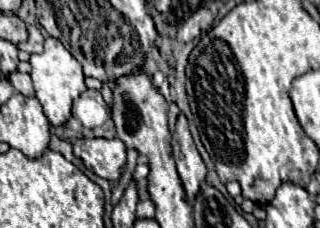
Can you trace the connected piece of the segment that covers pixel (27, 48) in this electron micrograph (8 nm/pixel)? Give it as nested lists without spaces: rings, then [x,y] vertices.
[[[28,26],[28,40],[18,44],[18,48],[28,54],[42,54],[42,50],[44,50],[42,42],[44,42],[44,38],[42,38],[40,30],[36,26]]]

